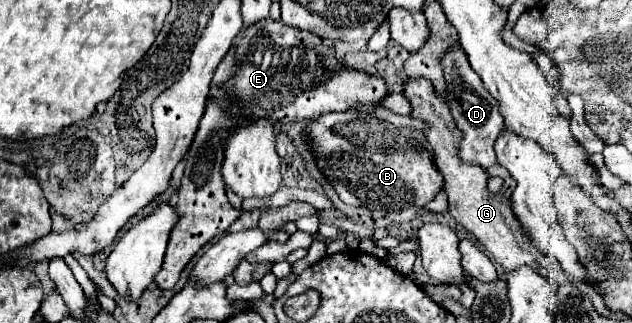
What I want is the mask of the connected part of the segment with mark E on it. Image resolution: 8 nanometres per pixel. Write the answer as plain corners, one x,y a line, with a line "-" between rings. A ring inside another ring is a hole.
270,19
254,23
234,39
234,49
238,71
234,79
220,83
220,89
226,91
224,97
210,99
206,103
204,117
188,151
188,161
176,201
178,223
170,231
164,265
156,275
156,285
160,289
174,287
186,263
208,241
212,241
216,235
226,233
228,227
240,217
240,211
236,211
228,203
226,185
220,175
222,151
234,127
238,127
242,121
258,119
302,123
322,113
346,111
356,105
380,107
384,97
388,95
388,85
382,77
346,69
346,65
336,57
330,41
316,37
314,33
288,27
282,21

